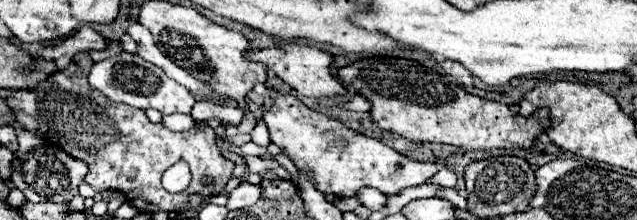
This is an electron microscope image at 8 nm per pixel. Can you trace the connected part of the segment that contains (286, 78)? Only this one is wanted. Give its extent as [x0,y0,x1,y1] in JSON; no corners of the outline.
[246,45,346,97]

